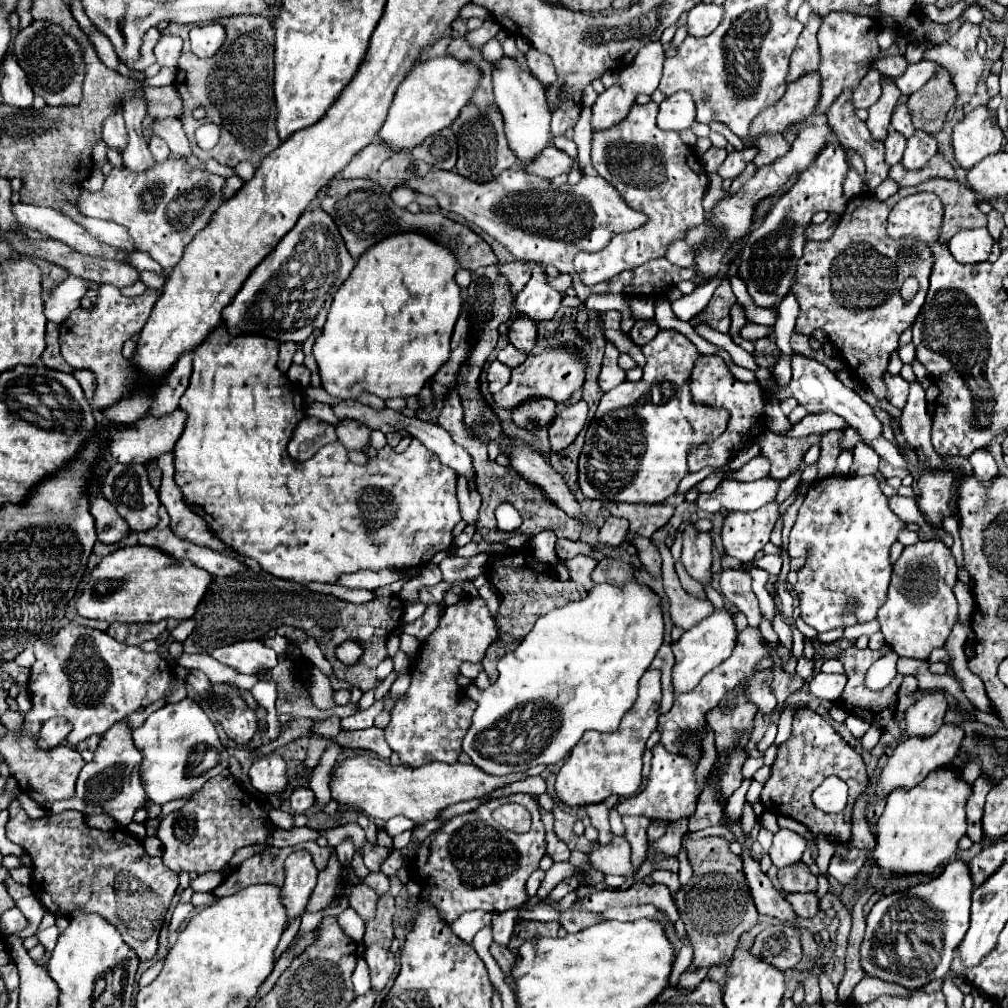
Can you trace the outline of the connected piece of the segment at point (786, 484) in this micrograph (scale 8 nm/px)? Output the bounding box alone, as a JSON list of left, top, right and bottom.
[776,461,806,503]

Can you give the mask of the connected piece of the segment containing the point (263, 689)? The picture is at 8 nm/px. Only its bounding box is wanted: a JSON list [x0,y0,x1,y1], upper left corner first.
[252,681,278,741]

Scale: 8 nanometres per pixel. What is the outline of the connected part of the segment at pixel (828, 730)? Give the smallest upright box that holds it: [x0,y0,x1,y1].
[762,707,868,855]

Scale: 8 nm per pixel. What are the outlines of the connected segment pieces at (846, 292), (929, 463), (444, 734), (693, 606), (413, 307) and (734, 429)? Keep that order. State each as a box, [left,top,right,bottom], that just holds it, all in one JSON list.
[[794,179,986,399],[902,379,952,469],[386,595,498,767],[660,543,712,629],[314,231,462,399],[688,355,766,473]]

